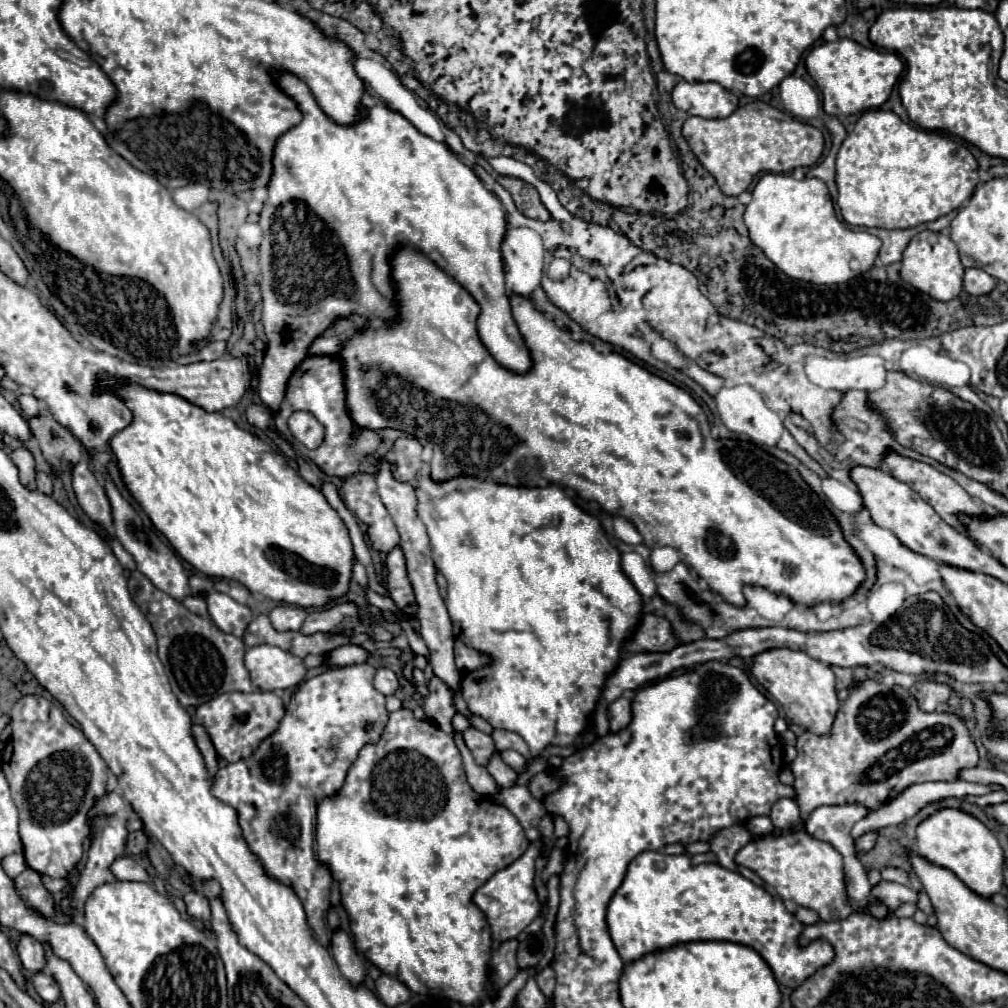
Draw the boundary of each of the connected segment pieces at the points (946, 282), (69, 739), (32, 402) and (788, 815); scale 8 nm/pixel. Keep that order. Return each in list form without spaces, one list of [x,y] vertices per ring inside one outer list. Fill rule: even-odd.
[[[921,231],[917,233],[907,249],[903,251],[901,259],[901,279],[911,283],[915,289],[931,295],[939,301],[951,301],[959,295],[963,287],[963,265],[959,261],[959,253],[955,243],[951,243],[949,237],[935,233],[935,231]]]
[[[25,695],[13,705],[9,715],[13,735],[1,753],[1,767],[9,781],[11,797],[19,809],[19,835],[27,867],[41,875],[65,877],[83,857],[83,843],[91,833],[89,811],[93,809],[95,801],[105,795],[107,765],[97,749],[85,739],[81,729],[73,727],[65,719],[57,703],[45,697]]]
[[[21,395],[21,397],[19,397],[19,403],[21,403],[23,415],[39,417],[39,413],[41,413],[41,403],[39,403],[33,395]]]
[[[779,799],[771,809],[771,821],[777,829],[793,829],[799,825],[799,807],[793,799]]]

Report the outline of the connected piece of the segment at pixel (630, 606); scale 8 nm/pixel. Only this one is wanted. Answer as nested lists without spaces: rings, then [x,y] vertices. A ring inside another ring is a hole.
[[[459,475],[447,481],[435,481],[433,477],[419,477],[419,485],[415,489],[419,501],[417,501],[417,513],[419,519],[427,527],[427,535],[431,541],[431,553],[435,567],[445,575],[447,579],[447,609],[453,623],[453,633],[457,639],[463,639],[469,647],[477,651],[485,651],[493,657],[493,663],[489,667],[483,667],[481,671],[473,671],[463,675],[461,689],[463,697],[467,701],[467,707],[473,715],[485,719],[493,729],[507,729],[519,733],[533,755],[539,755],[547,745],[571,745],[577,735],[581,735],[587,725],[593,721],[593,709],[599,699],[599,693],[603,689],[603,683],[607,675],[615,669],[619,661],[619,643],[631,635],[631,627],[639,623],[641,615],[641,595],[635,589],[635,585],[627,579],[627,575],[621,569],[621,555],[619,551],[609,543],[601,523],[593,515],[585,515],[573,499],[565,495],[565,491],[559,485],[547,485],[547,487],[513,487],[505,483],[495,483],[491,479],[477,479],[471,475]]]

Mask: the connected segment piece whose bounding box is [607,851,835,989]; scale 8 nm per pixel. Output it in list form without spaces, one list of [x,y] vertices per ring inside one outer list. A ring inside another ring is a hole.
[[[659,851],[639,853],[627,867],[625,879],[621,887],[609,901],[607,907],[607,929],[611,941],[625,963],[631,963],[647,953],[657,949],[667,949],[679,943],[689,941],[731,941],[753,947],[771,967],[775,981],[795,989],[807,977],[811,977],[819,967],[827,965],[833,959],[833,947],[827,941],[813,941],[807,947],[799,947],[797,935],[803,929],[803,923],[795,919],[793,913],[787,911],[785,903],[777,895],[769,895],[765,889],[753,885],[743,875],[723,869],[717,863],[701,863],[693,865],[689,855],[665,855]]]

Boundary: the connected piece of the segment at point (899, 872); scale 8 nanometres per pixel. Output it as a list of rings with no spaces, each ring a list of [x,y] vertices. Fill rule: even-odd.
[[[883,867],[883,869],[881,869],[881,877],[883,877],[883,879],[897,881],[897,883],[903,883],[903,885],[907,885],[909,889],[913,889],[909,873],[903,871],[903,869],[897,869],[897,867]]]

